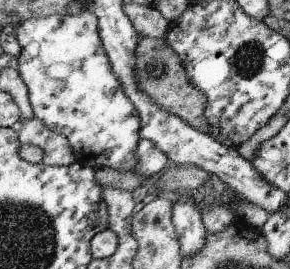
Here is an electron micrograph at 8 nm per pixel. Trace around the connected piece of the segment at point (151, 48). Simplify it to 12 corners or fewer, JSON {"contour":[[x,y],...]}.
{"contour":[[165,39],[137,42],[139,87],[209,132],[208,96]]}

